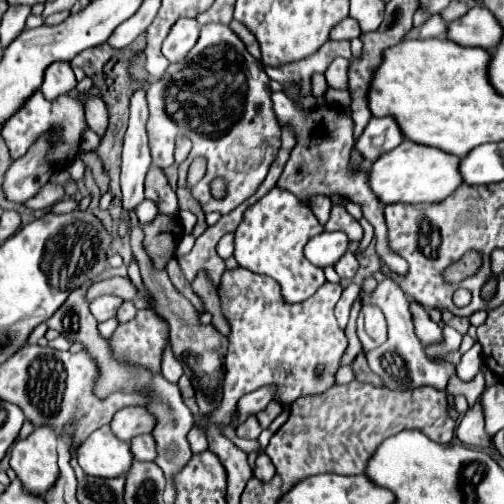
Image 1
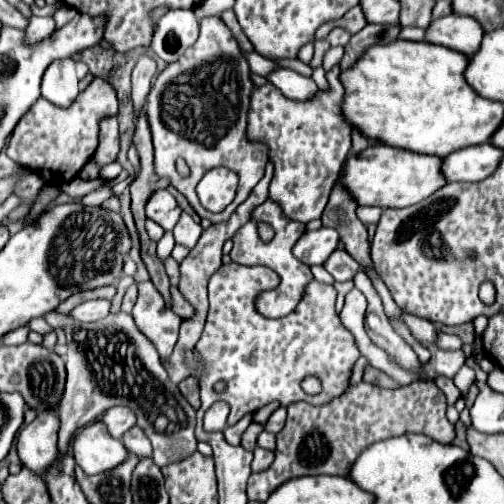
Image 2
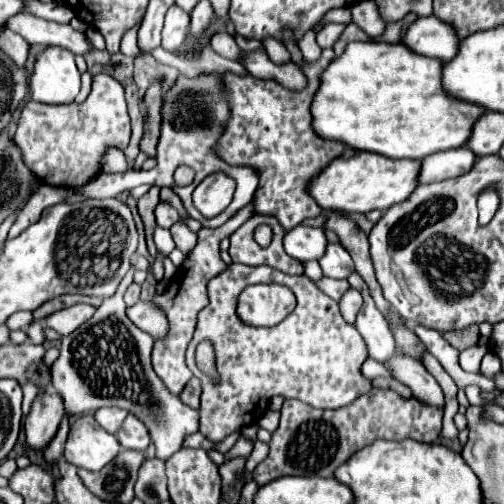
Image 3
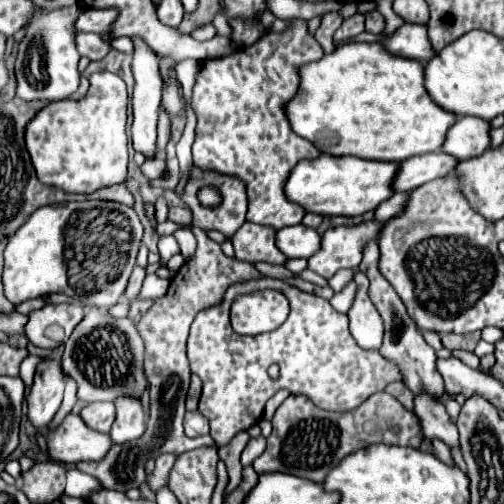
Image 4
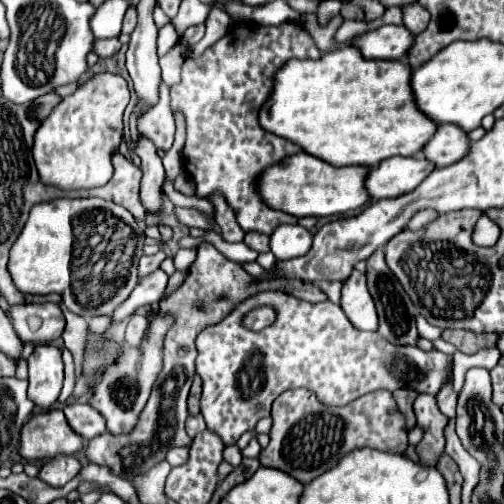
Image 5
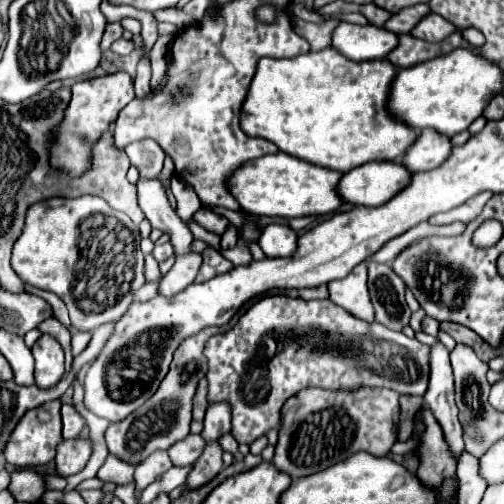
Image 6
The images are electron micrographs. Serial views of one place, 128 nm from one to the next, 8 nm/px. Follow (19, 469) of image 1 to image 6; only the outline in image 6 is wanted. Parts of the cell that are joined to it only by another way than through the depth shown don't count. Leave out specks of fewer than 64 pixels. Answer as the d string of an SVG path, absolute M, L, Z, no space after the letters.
M42 334L32 346L32 354L36 360L34 370L36 386L38 388L54 386L64 374L64 350L60 342L50 334Z

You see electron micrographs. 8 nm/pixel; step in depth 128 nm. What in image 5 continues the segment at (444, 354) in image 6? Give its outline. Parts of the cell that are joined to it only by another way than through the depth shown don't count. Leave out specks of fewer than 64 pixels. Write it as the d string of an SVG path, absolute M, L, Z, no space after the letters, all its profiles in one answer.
M452 374L448 376L448 384L444 384L444 388L440 388L440 392L436 394L436 402L440 412L446 418L454 418L456 416L456 392L452 388Z

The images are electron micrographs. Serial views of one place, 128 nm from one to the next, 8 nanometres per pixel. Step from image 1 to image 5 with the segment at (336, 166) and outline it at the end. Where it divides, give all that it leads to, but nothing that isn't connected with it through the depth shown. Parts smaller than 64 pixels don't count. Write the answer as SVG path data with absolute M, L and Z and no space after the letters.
M298 22L280 26L244 24L244 30L228 30L202 56L186 58L182 80L170 88L170 108L182 112L186 122L182 160L196 184L196 196L224 196L244 232L270 234L278 224L296 224L294 216L268 208L256 190L256 176L266 166L302 152L296 144L264 132L258 124L258 108L272 90L274 72L290 58L320 58L312 36Z

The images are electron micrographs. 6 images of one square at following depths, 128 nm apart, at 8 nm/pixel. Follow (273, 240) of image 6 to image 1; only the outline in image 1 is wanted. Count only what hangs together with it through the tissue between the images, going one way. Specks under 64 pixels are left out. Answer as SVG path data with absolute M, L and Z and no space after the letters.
M322 232L318 236L314 236L306 248L304 248L304 256L324 268L324 266L332 266L346 250L348 250L348 236L344 236L344 232Z

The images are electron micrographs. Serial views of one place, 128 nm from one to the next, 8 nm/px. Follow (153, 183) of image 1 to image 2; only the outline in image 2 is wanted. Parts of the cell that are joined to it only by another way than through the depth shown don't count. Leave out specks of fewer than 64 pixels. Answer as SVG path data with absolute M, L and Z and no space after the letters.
M168 190L154 192L146 204L146 216L160 224L164 230L172 230L180 218L182 210L178 208L174 196Z

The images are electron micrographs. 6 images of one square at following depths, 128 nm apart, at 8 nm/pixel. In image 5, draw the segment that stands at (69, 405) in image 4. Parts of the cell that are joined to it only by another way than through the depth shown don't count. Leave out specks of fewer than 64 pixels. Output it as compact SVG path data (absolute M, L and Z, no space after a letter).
M64 346L62 348L62 358L64 358L64 388L62 388L62 394L58 396L58 402L60 404L64 404L68 398L70 398L70 394L72 394L72 390L74 390L74 384L76 384L76 376L74 376L74 362L72 362L72 354L70 354L70 350Z

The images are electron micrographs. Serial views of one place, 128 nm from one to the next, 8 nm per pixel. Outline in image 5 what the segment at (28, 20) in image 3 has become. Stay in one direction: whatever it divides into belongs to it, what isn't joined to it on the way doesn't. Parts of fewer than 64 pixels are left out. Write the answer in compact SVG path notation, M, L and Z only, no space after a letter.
M110 38L110 40L96 40L96 42L94 42L94 52L98 52L100 58L114 56L120 48L122 48L122 44L120 44L118 38Z

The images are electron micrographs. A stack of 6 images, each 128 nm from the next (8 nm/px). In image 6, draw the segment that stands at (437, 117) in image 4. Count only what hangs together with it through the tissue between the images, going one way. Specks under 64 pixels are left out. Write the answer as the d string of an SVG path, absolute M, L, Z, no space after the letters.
M324 48L320 52L310 50L294 58L262 58L240 110L240 128L248 136L276 144L284 154L336 172L348 172L372 160L400 162L412 140L416 140L416 130L400 124L386 110L394 76L396 68L388 60L352 62L334 48Z

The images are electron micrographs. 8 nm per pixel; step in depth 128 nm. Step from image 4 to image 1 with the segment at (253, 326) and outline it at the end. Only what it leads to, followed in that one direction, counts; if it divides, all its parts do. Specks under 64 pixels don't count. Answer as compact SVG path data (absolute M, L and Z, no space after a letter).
M272 188L268 196L260 198L244 212L244 218L236 230L234 258L242 268L272 276L282 288L284 302L304 302L324 284L322 268L308 262L302 252L306 242L322 230L324 228L318 224L312 210L308 210L300 200L296 200L294 194L280 188Z

